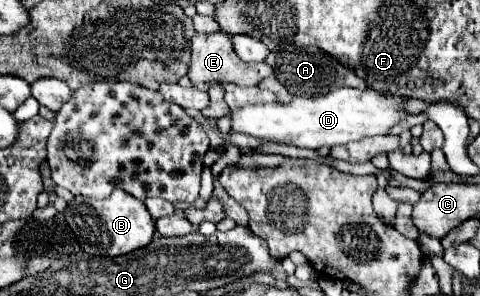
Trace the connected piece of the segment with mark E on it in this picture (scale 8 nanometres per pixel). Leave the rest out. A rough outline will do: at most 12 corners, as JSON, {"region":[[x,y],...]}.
{"region":[[196,33],[188,71],[196,89],[254,87],[274,71],[244,63],[226,33]]}

